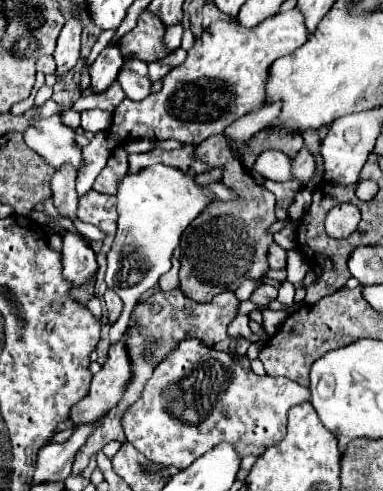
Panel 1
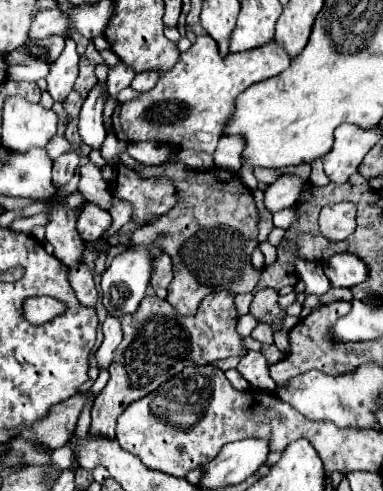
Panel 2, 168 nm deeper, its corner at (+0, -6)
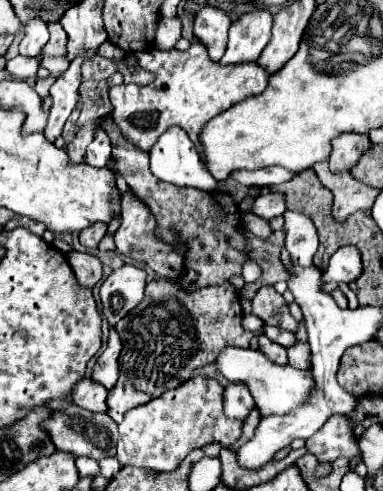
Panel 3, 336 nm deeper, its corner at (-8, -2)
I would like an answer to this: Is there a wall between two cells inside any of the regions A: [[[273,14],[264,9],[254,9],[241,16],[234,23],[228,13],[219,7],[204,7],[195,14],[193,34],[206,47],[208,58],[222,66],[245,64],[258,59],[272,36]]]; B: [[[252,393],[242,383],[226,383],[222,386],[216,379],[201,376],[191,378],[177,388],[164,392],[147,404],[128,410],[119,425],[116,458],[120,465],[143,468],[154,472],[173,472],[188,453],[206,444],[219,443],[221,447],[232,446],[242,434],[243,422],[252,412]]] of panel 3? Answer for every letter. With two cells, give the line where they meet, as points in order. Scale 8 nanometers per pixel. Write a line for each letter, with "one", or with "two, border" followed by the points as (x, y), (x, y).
A: two, border (231, 23), (228, 28), (223, 54), (218, 61)
B: two, border (224, 386), (222, 392), (222, 411), (231, 419), (237, 419), (242, 422)

